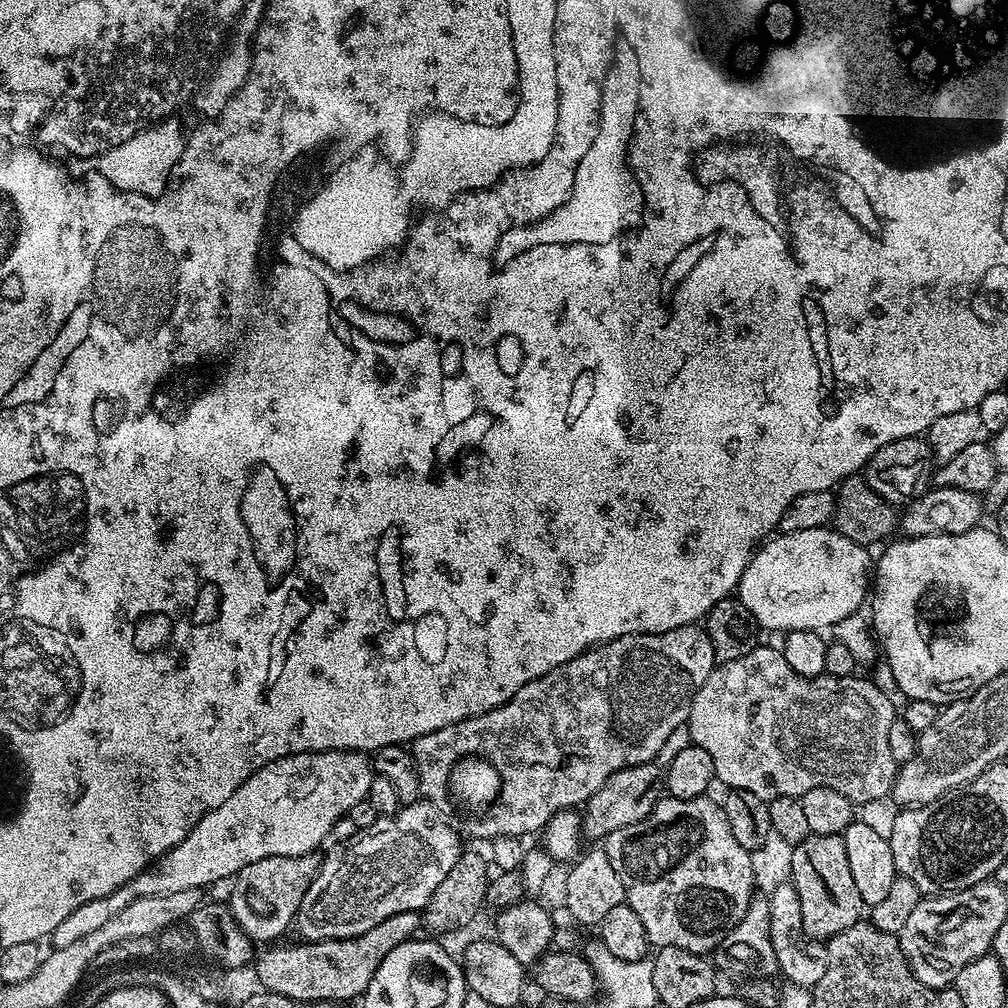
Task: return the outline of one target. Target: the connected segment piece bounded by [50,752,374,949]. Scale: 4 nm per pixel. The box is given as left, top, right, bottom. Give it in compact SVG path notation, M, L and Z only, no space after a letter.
M303 752L297 756L287 756L267 764L258 770L222 806L213 812L207 812L186 834L178 846L164 853L151 866L139 872L128 884L123 884L118 890L106 894L102 898L94 898L78 910L74 910L52 932L50 944L53 949L72 945L78 938L109 921L120 910L134 902L135 899L148 895L166 895L178 890L204 890L209 885L227 876L235 877L237 872L250 866L250 862L258 862L258 858L274 858L275 856L306 856L317 851L316 847L332 832L332 827L343 818L347 812L355 810L359 804L363 805L368 798L370 782L374 775L374 764L363 752Z

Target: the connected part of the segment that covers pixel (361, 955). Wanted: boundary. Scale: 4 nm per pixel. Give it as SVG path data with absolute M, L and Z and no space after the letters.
M403 912L402 914L390 914L390 918L385 918L383 922L378 922L378 926L370 926L370 930L366 930L366 934L358 934L351 936L345 940L317 940L315 942L299 942L300 944L288 944L285 948L276 948L280 946L272 946L272 948L264 953L262 951L255 957L254 967L261 980L262 989L273 992L274 994L282 994L286 998L290 998L293 1002L300 1000L352 1000L364 995L364 991L370 986L370 982L374 978L374 974L378 970L378 966L382 966L382 962L386 958L386 954L390 954L390 950L394 950L398 946L402 946L407 940L413 939L418 932L418 916L415 912Z

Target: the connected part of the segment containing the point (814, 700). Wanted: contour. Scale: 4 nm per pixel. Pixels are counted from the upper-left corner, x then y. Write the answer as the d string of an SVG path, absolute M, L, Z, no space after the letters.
M757 646L751 648L742 658L725 660L717 663L711 674L702 682L702 686L697 688L690 697L687 705L688 712L688 740L697 744L711 758L712 765L716 771L715 779L720 780L725 785L725 789L731 790L750 790L750 794L758 794L758 798L763 800L777 800L787 796L805 796L810 790L815 788L829 788L838 790L847 800L852 801L853 805L872 804L875 800L880 800L883 796L887 797L892 790L892 784L896 780L898 765L894 754L890 754L890 726L898 719L898 708L892 705L892 700L876 684L871 684L868 680L859 680L859 675L850 676L799 676L786 666L786 658L779 647L763 648Z

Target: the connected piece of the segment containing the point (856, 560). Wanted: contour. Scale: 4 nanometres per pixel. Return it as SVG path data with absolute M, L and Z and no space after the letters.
M825 526L815 528L814 530L798 530L797 532L785 532L776 534L767 542L761 543L759 547L752 553L752 560L746 566L746 570L742 574L738 585L738 599L742 602L742 606L746 606L746 610L750 610L750 614L756 619L757 625L761 629L769 628L772 632L780 632L779 634L787 634L794 630L817 630L835 629L835 626L842 619L853 617L861 611L860 603L865 603L866 597L870 592L870 560L868 564L869 549L858 542L850 542L850 538L843 536L841 532L833 530L831 527Z

